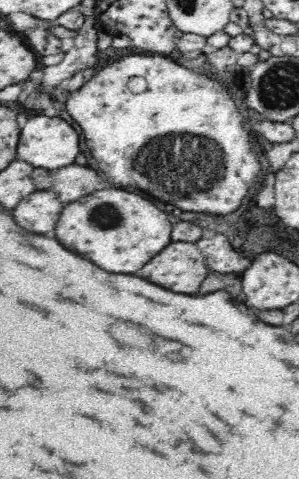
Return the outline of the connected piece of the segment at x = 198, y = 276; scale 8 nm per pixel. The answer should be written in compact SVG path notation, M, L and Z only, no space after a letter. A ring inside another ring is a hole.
M172 242L150 264L146 264L136 276L146 276L154 284L162 284L172 292L194 294L204 282L208 270L196 244Z

